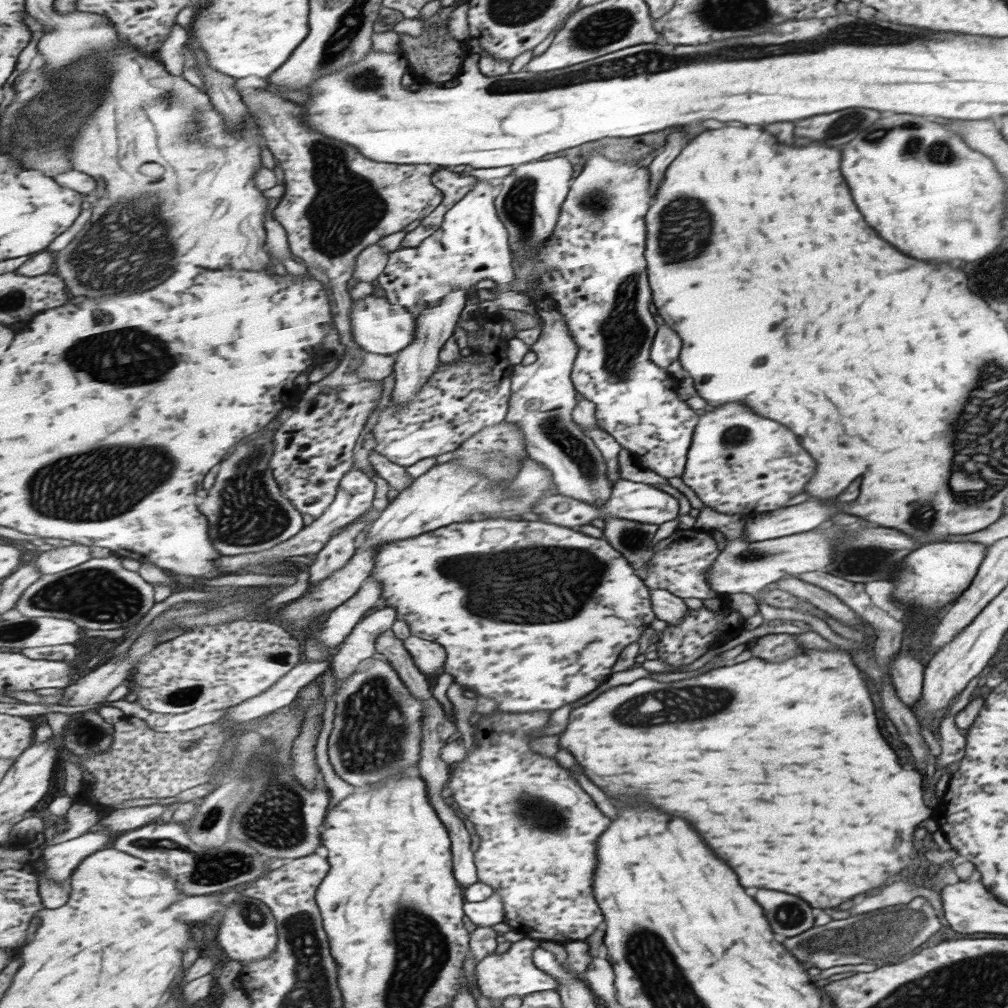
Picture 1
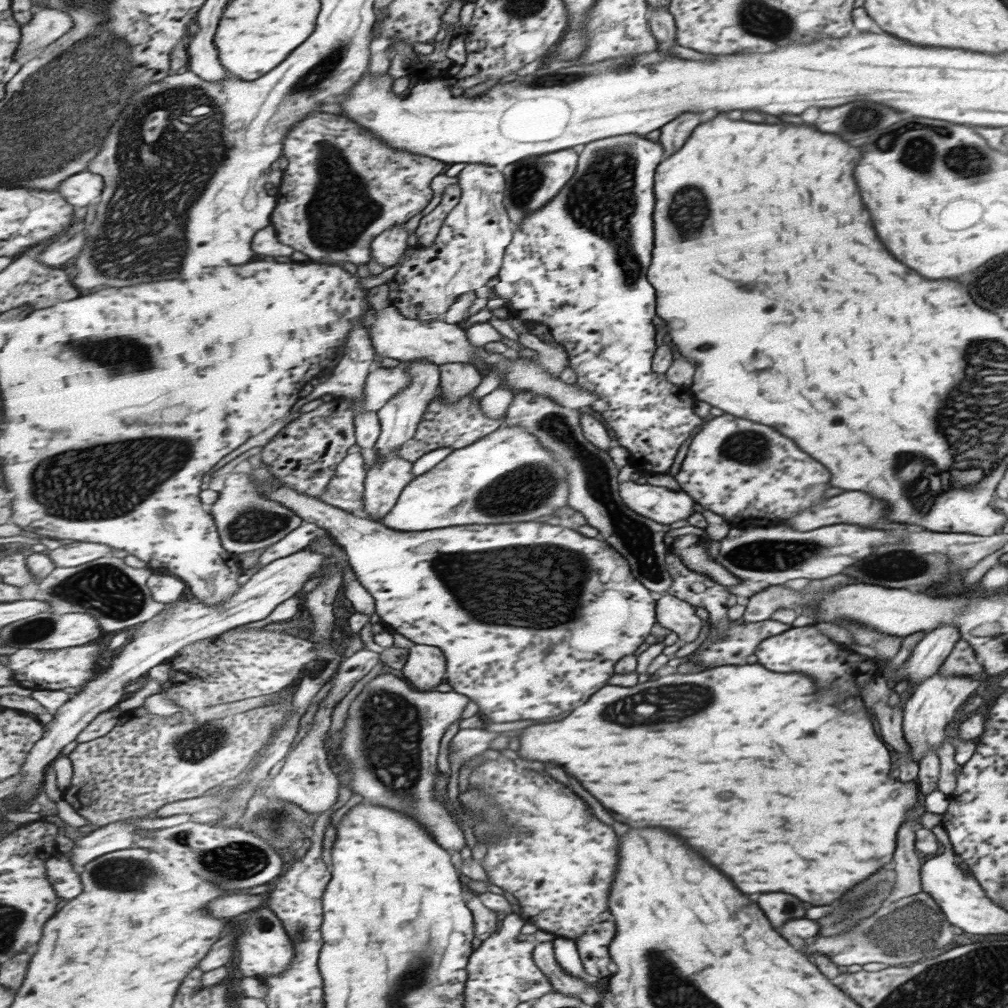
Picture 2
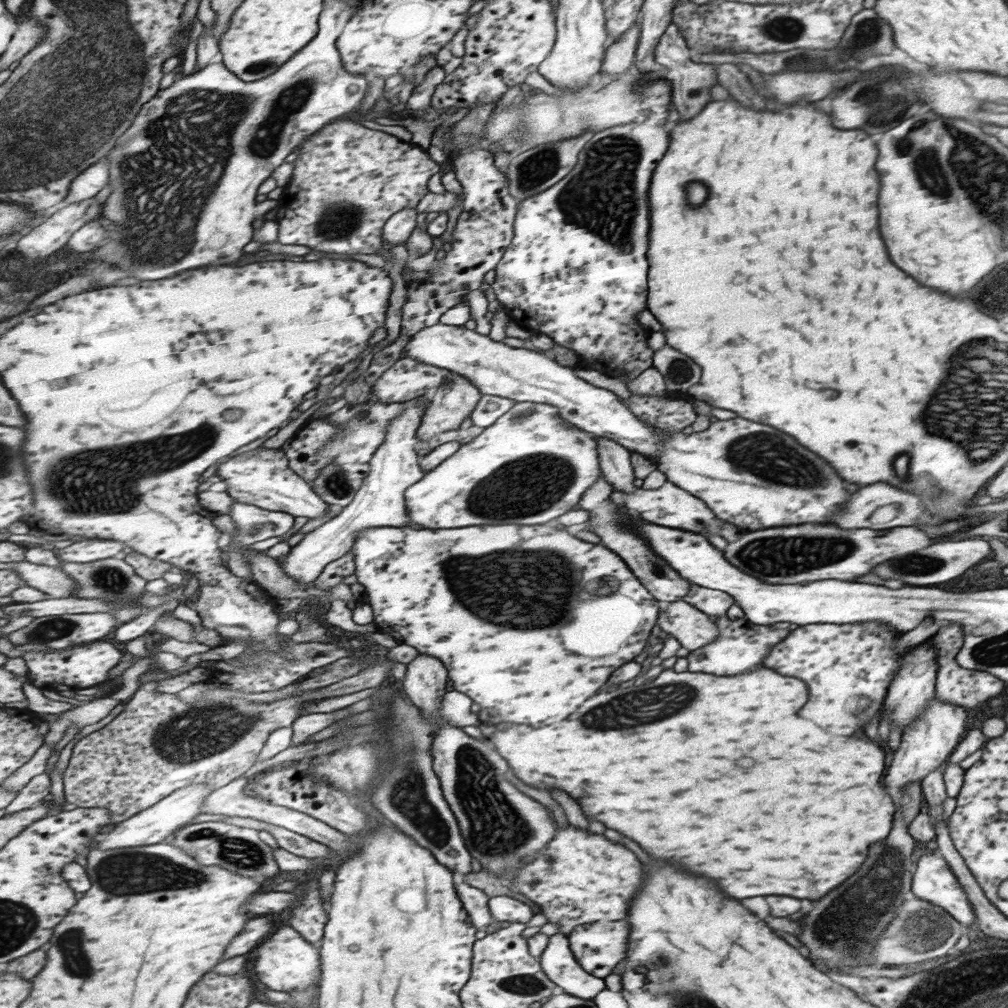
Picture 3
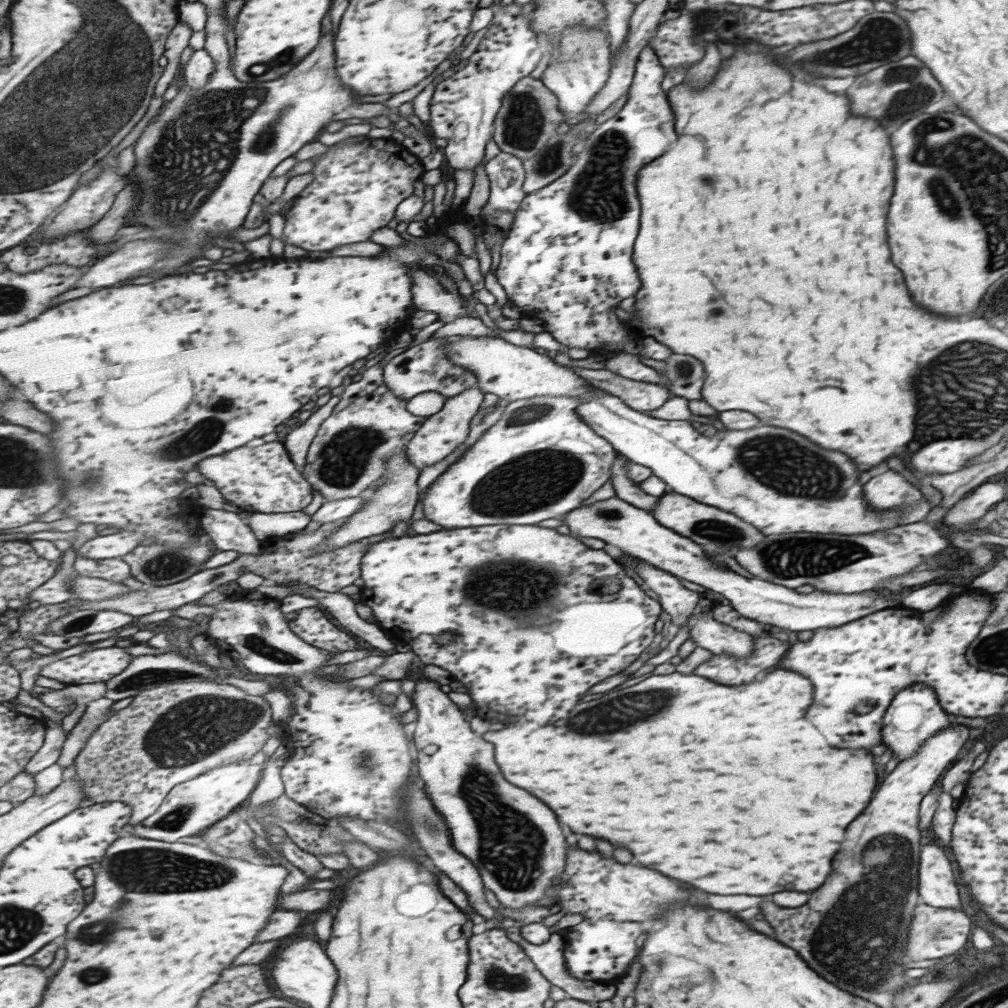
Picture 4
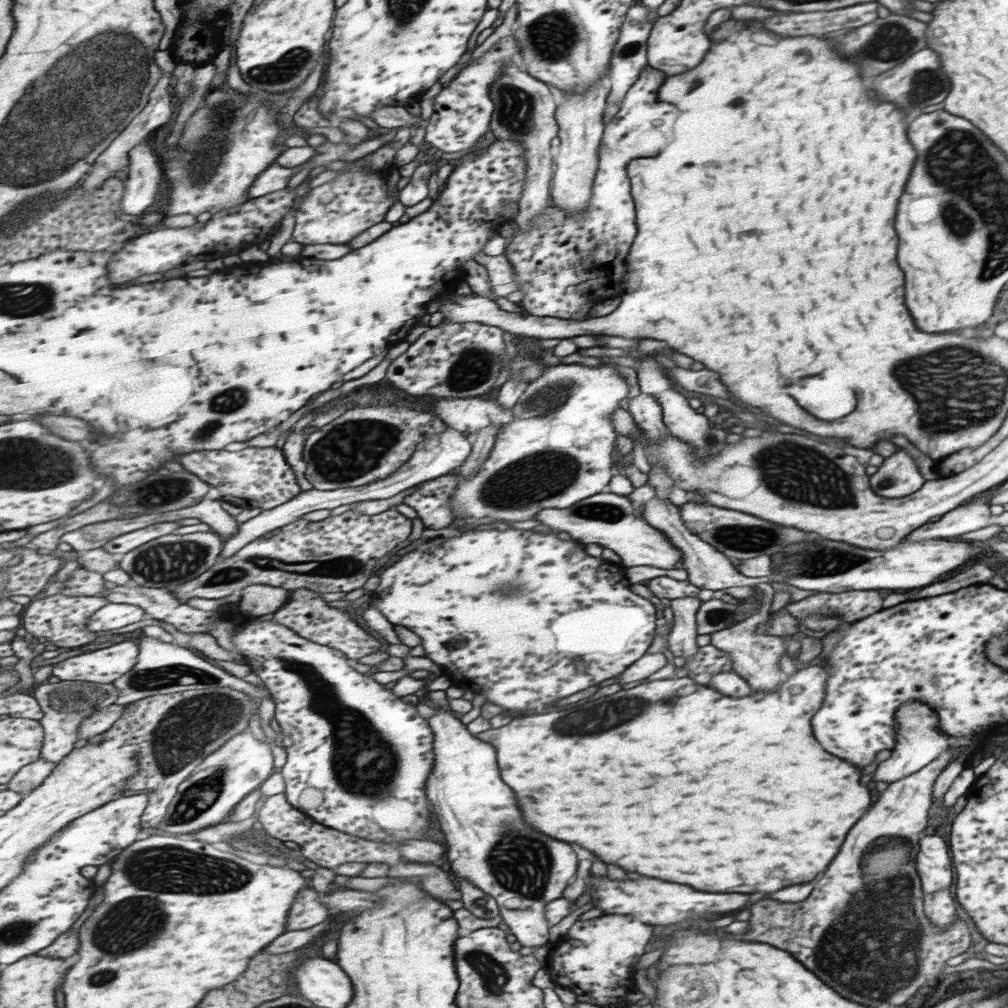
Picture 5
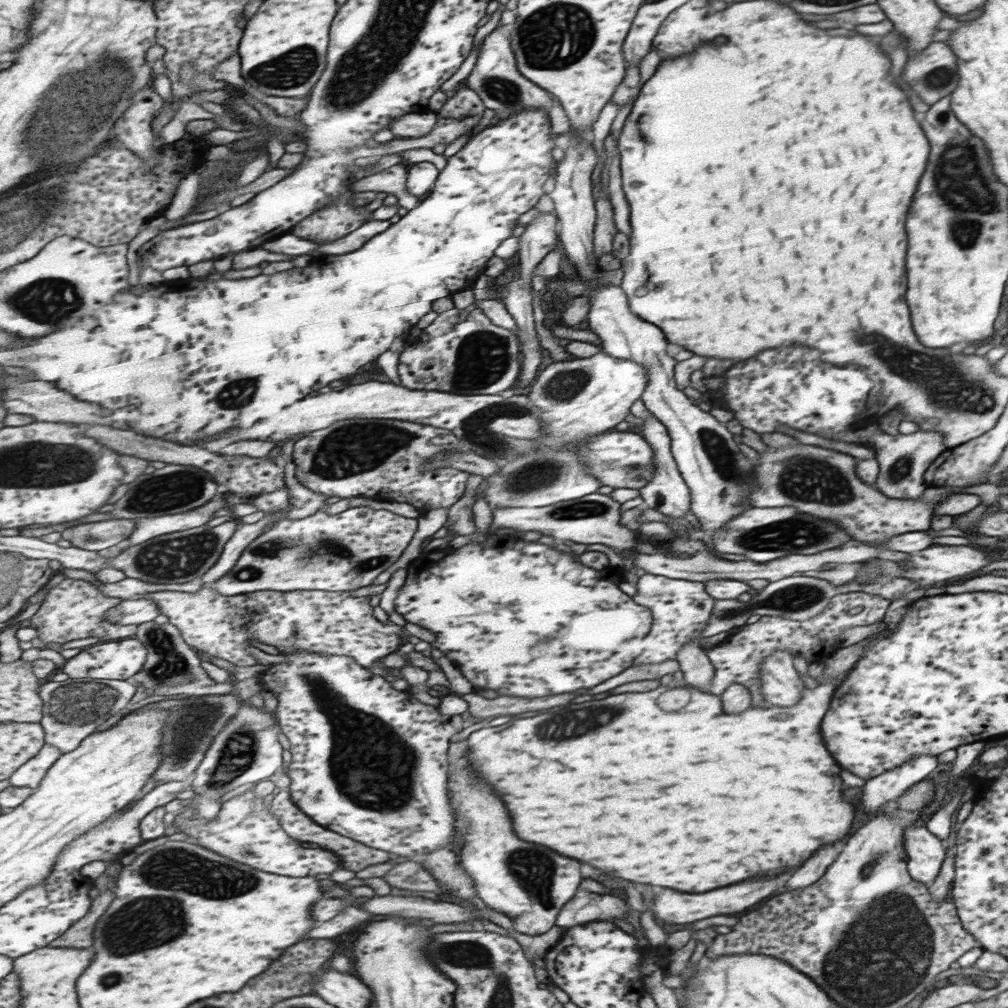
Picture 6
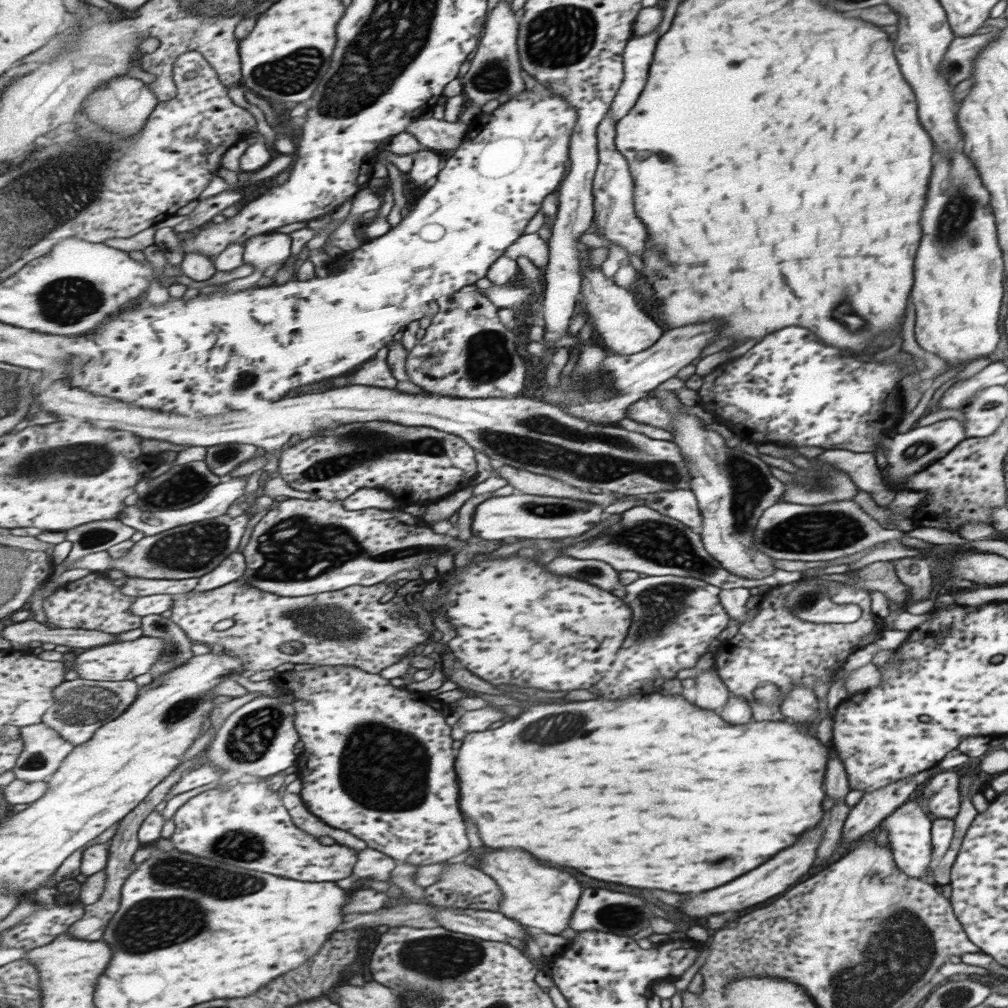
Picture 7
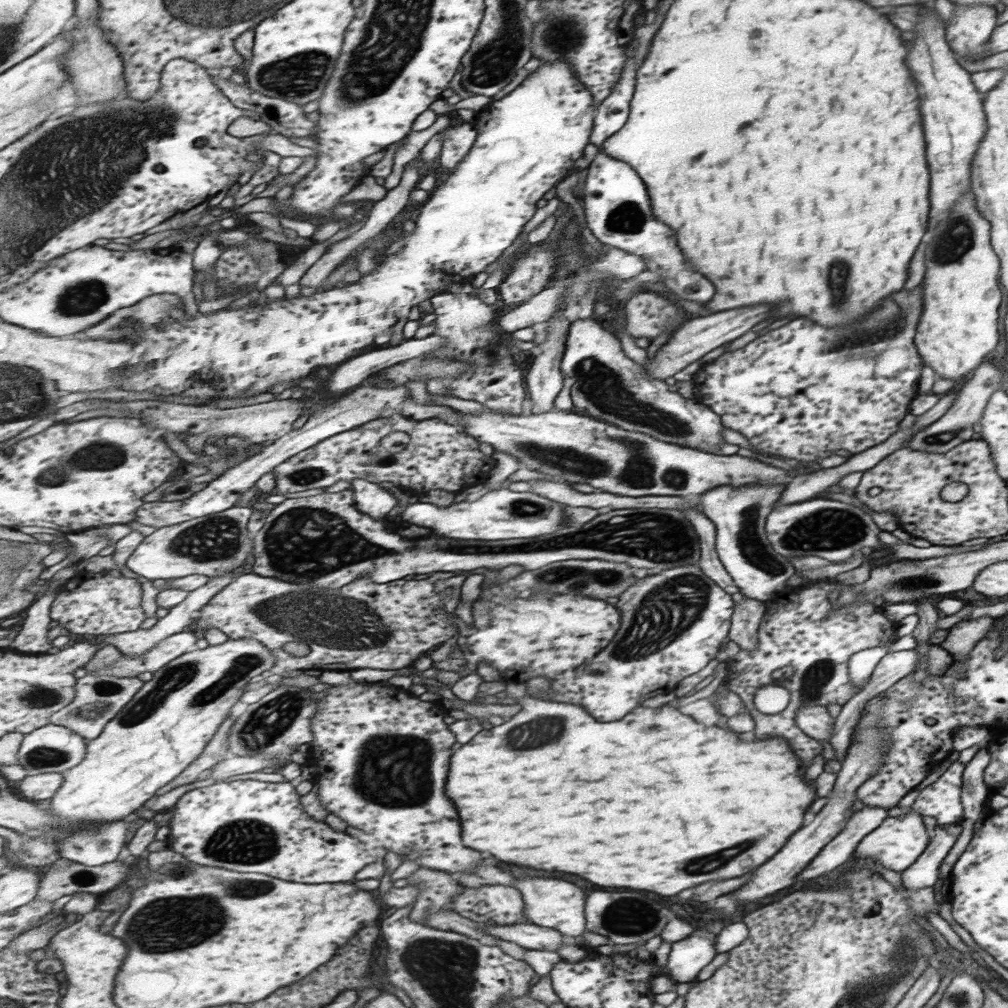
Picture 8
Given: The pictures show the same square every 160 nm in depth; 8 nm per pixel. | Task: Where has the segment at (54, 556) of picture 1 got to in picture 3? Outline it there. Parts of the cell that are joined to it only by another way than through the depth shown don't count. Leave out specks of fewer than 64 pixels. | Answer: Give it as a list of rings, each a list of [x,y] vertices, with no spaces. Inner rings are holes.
[[[83,539],[57,551],[57,555],[64,563],[88,563],[111,557],[121,557],[124,544],[115,540]]]

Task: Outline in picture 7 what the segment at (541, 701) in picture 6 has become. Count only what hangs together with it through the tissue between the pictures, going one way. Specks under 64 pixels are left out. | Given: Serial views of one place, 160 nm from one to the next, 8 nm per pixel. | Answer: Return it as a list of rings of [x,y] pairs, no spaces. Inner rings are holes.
[[[491,705],[479,710],[467,711],[452,726],[452,734],[455,740],[463,740],[463,738],[471,734],[471,732],[489,730],[489,726],[491,726],[493,722],[499,722],[499,720],[503,720],[505,716],[505,713]]]

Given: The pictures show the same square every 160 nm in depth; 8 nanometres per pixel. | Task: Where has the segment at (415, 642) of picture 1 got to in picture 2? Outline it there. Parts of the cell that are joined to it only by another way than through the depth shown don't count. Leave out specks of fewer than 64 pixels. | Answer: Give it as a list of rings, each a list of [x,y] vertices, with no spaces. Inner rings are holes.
[[[416,644],[402,674],[417,691],[429,692],[447,682],[447,667],[446,654],[439,647]]]

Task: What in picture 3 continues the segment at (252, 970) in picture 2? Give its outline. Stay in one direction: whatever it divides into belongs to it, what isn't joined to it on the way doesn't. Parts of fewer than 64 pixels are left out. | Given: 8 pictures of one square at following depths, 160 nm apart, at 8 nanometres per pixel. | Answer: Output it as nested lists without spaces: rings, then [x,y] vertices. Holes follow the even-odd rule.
[[[277,925],[274,932],[265,942],[255,948],[254,971],[258,980],[273,991],[293,993],[307,991],[309,987],[320,987],[322,979],[322,958],[320,945],[309,942],[295,927]]]

